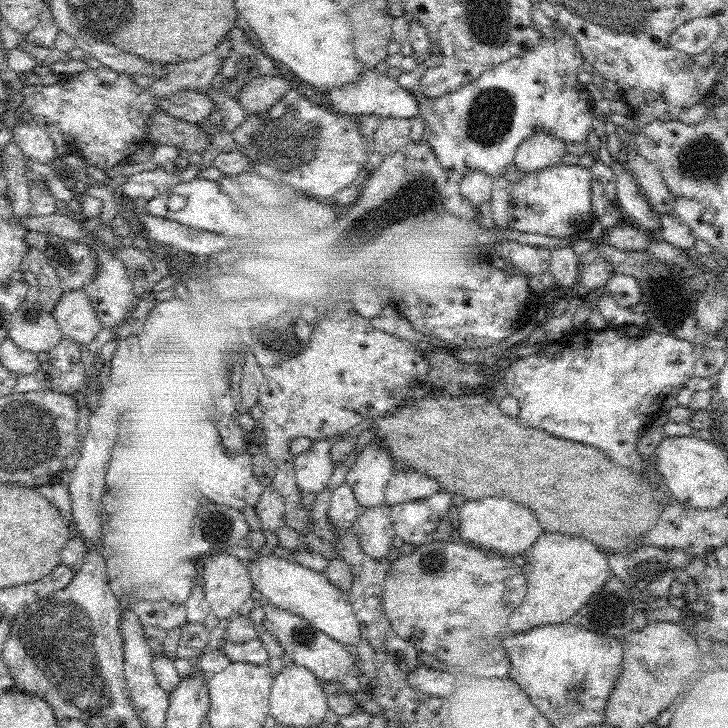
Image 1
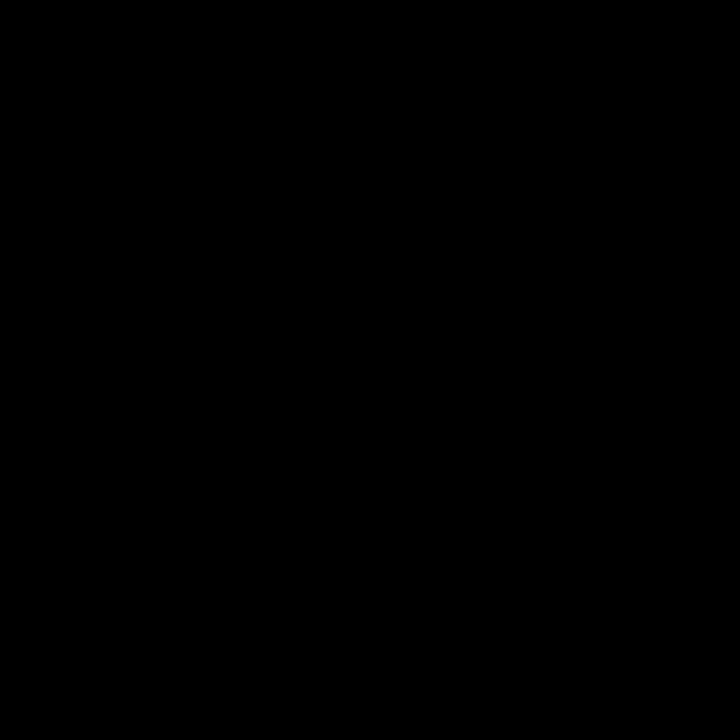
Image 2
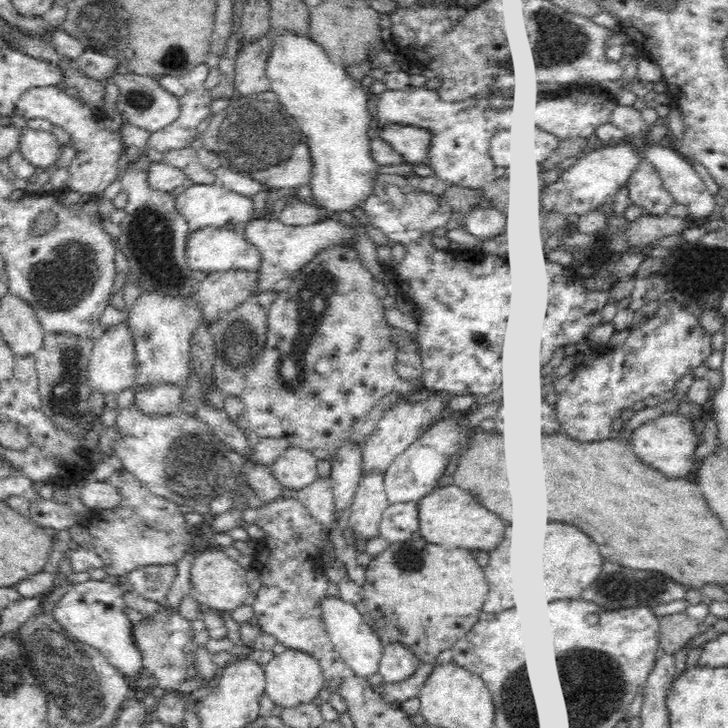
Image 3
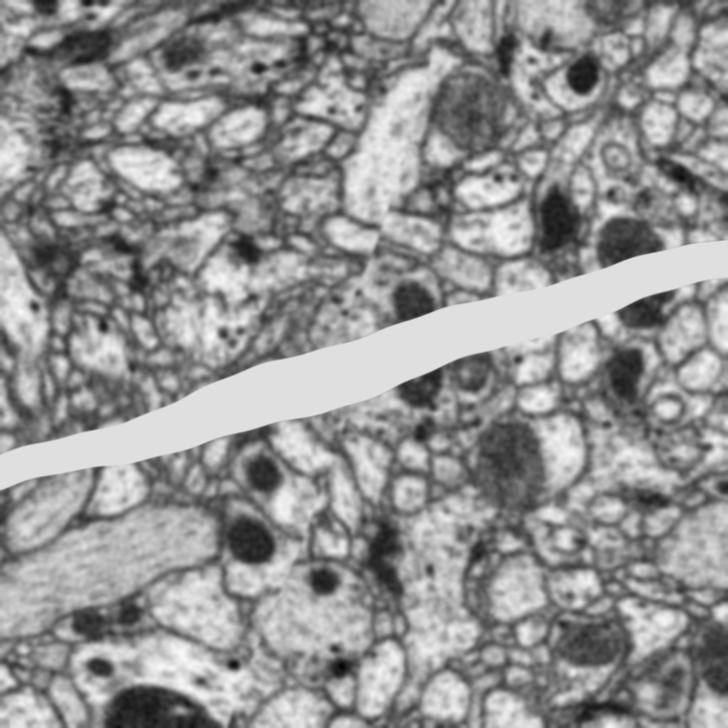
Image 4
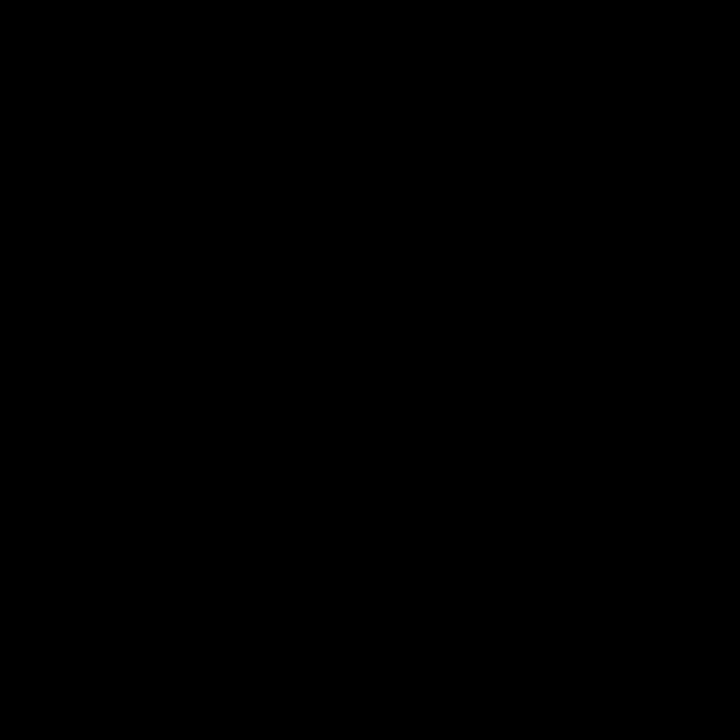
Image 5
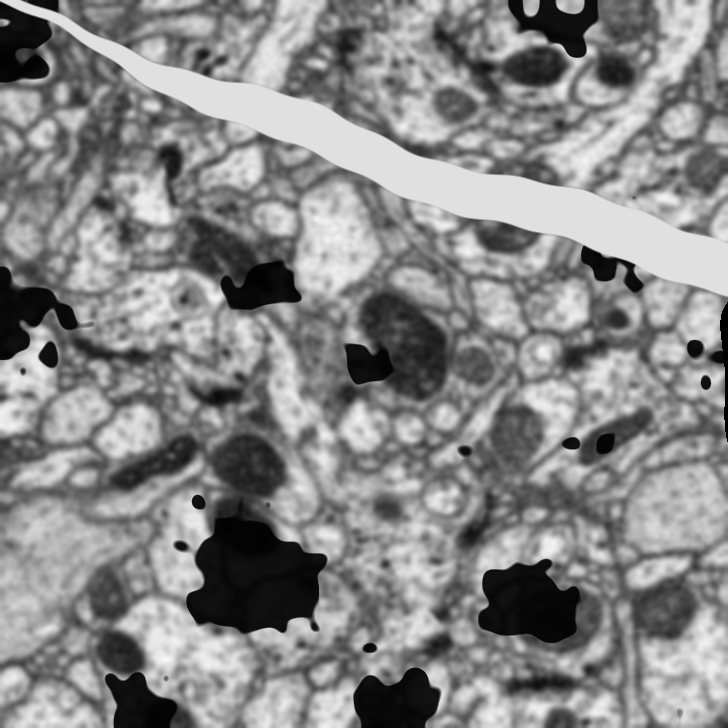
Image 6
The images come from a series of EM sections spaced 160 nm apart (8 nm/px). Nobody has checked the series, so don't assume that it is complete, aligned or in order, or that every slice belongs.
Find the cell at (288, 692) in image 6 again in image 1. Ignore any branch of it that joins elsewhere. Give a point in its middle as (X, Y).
(493, 712)

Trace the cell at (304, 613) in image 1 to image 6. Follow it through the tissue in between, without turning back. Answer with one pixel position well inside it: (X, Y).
(331, 711)

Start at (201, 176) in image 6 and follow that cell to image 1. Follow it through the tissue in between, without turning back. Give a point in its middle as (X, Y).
(374, 94)

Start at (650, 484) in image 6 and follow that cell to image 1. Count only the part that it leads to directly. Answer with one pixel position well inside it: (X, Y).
(15, 537)

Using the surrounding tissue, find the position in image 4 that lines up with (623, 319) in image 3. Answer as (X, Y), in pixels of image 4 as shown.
(129, 306)

